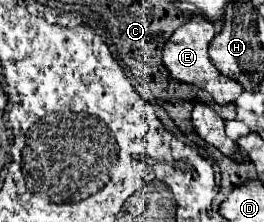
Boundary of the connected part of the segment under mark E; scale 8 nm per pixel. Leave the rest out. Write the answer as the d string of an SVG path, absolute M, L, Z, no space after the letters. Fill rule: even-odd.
M200 16L192 18L188 24L180 26L180 28L168 38L168 42L164 44L162 64L164 64L166 70L170 72L170 78L172 78L172 80L198 86L198 88L206 90L216 104L222 104L222 106L224 106L224 104L236 102L236 98L238 98L240 92L242 92L242 86L240 86L236 80L222 76L222 74L214 68L214 64L210 62L208 44L210 44L210 40L212 40L214 36L216 36L214 26L212 26L208 20L204 20L204 18L200 18Z

